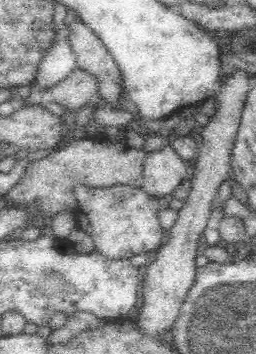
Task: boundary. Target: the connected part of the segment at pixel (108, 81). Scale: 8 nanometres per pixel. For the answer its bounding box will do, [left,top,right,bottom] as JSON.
[69,18,122,109]

